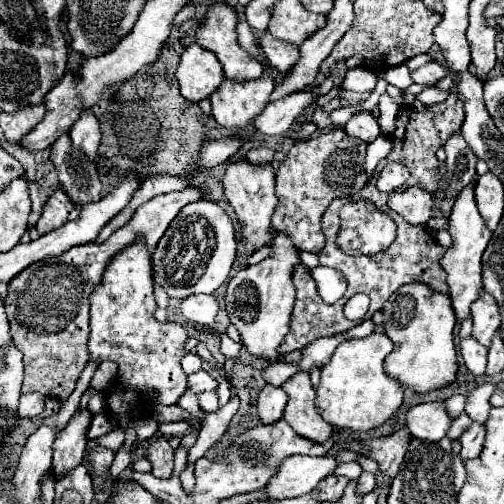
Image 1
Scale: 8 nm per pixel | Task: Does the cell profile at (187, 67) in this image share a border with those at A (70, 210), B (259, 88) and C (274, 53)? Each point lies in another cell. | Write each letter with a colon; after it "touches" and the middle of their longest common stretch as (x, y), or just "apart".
A: apart
B: touches (216, 88)
C: apart

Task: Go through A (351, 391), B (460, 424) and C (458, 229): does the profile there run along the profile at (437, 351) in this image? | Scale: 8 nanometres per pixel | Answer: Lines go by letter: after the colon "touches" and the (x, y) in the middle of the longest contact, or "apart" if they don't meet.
A: touches (384, 360)
B: apart
C: touches (453, 309)

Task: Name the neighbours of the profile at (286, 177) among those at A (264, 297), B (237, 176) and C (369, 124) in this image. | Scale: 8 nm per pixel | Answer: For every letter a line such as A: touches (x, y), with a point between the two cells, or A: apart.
A: touches (289, 236)
B: touches (276, 197)
C: touches (354, 137)

